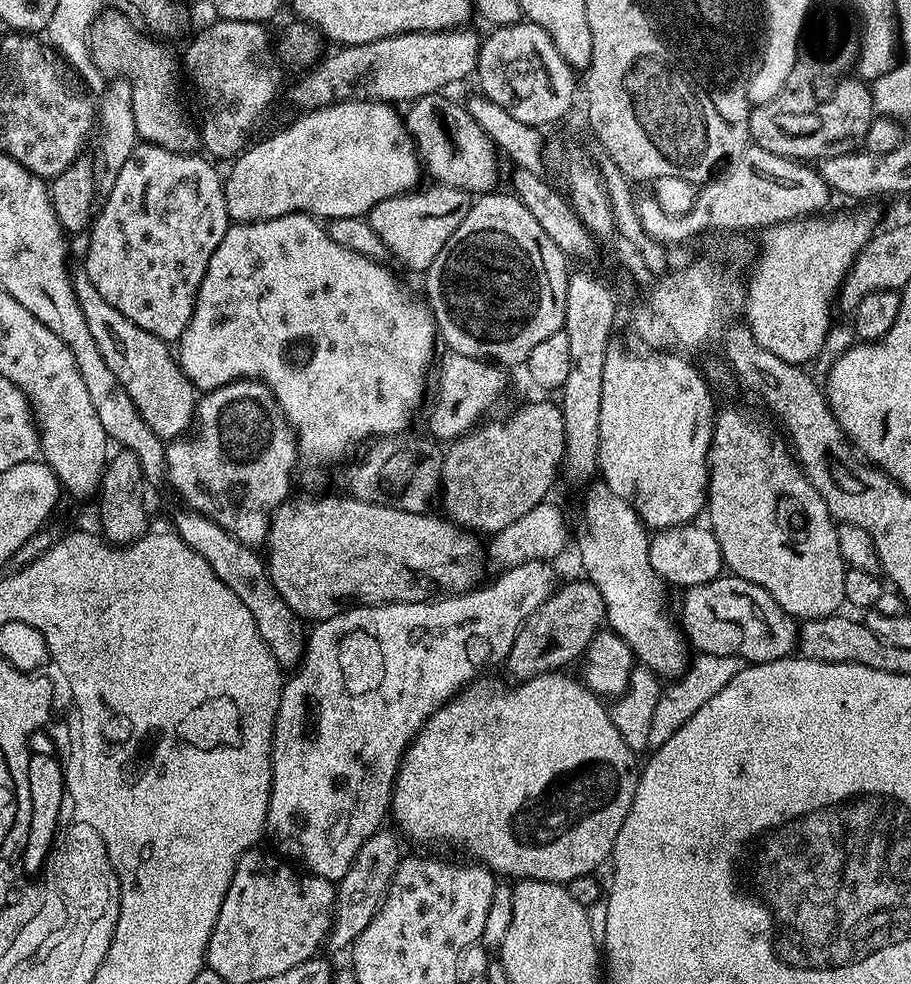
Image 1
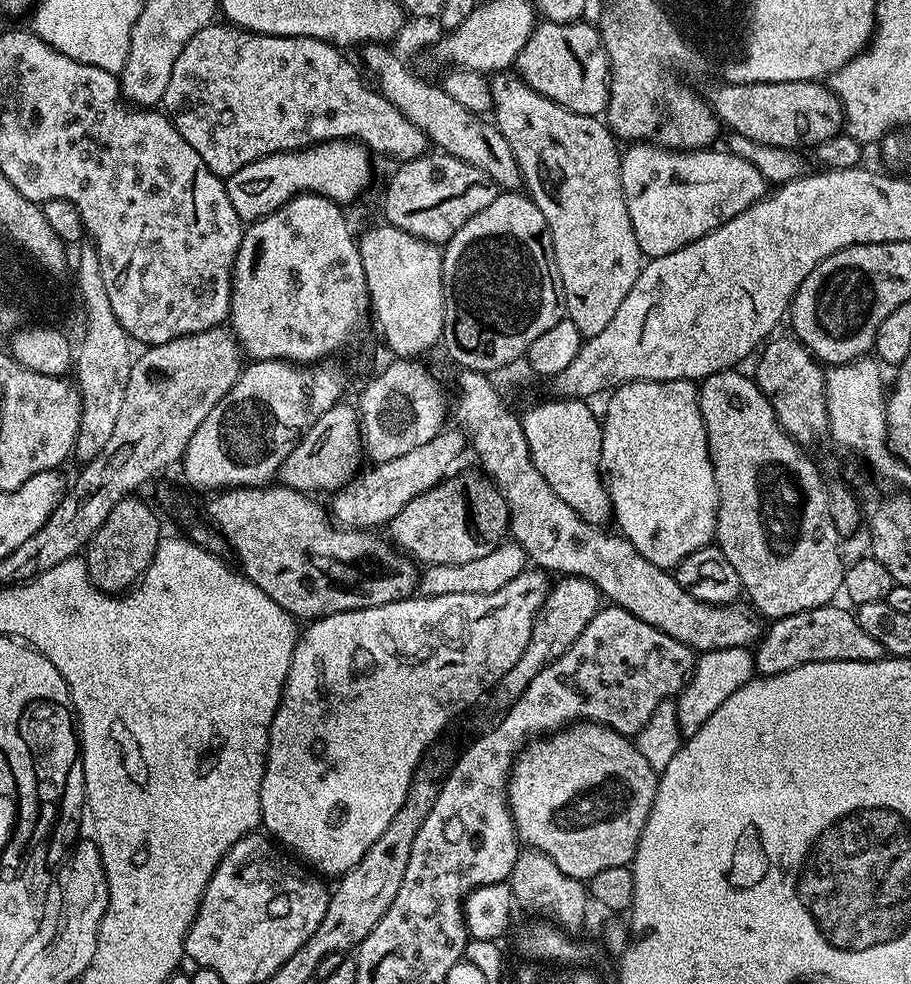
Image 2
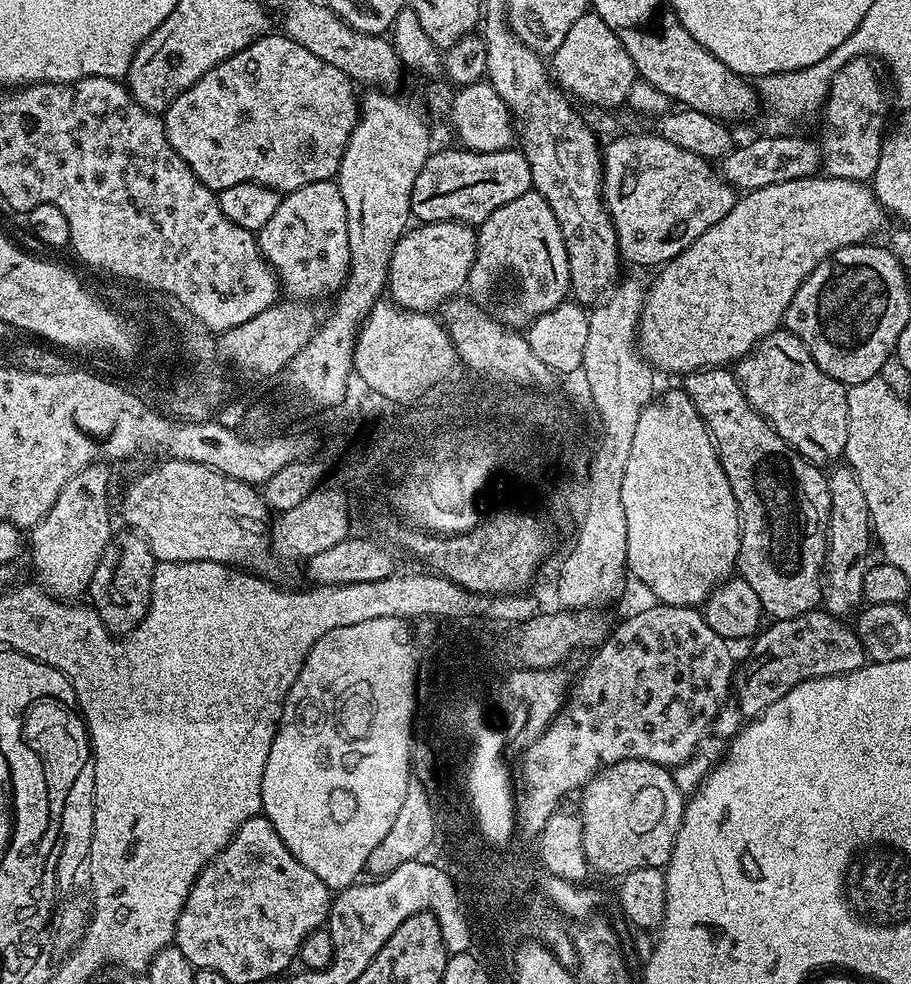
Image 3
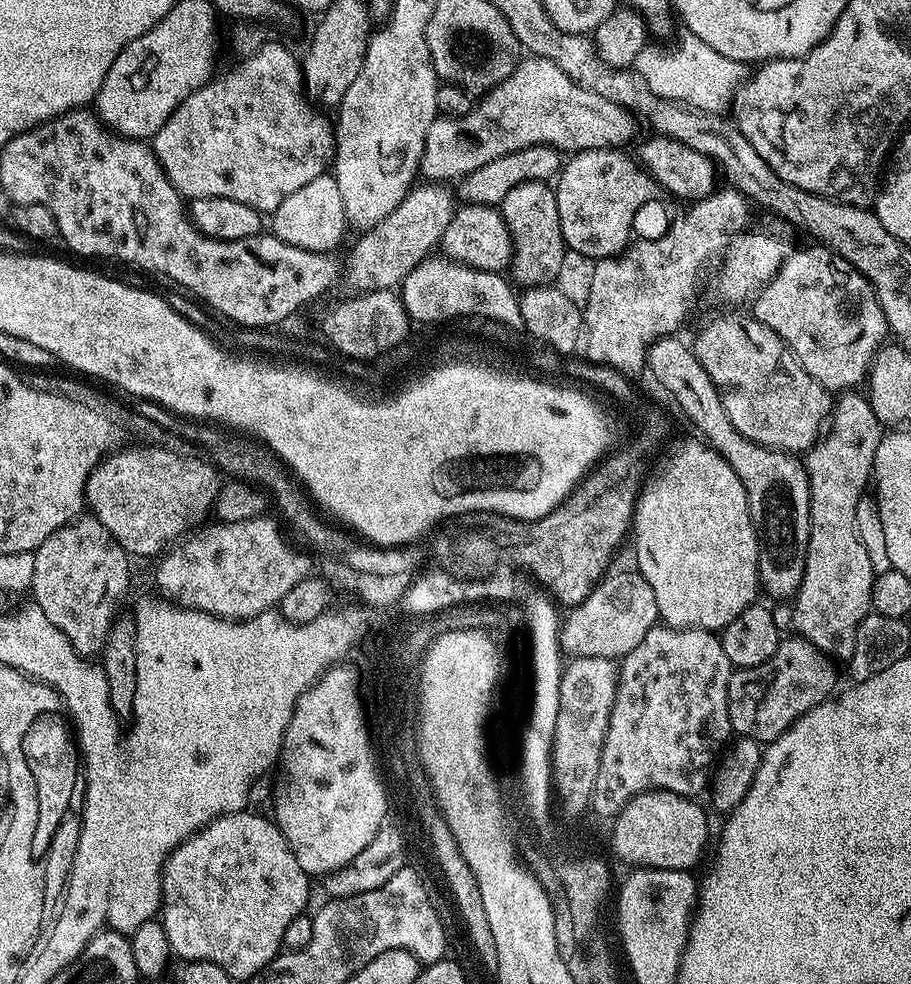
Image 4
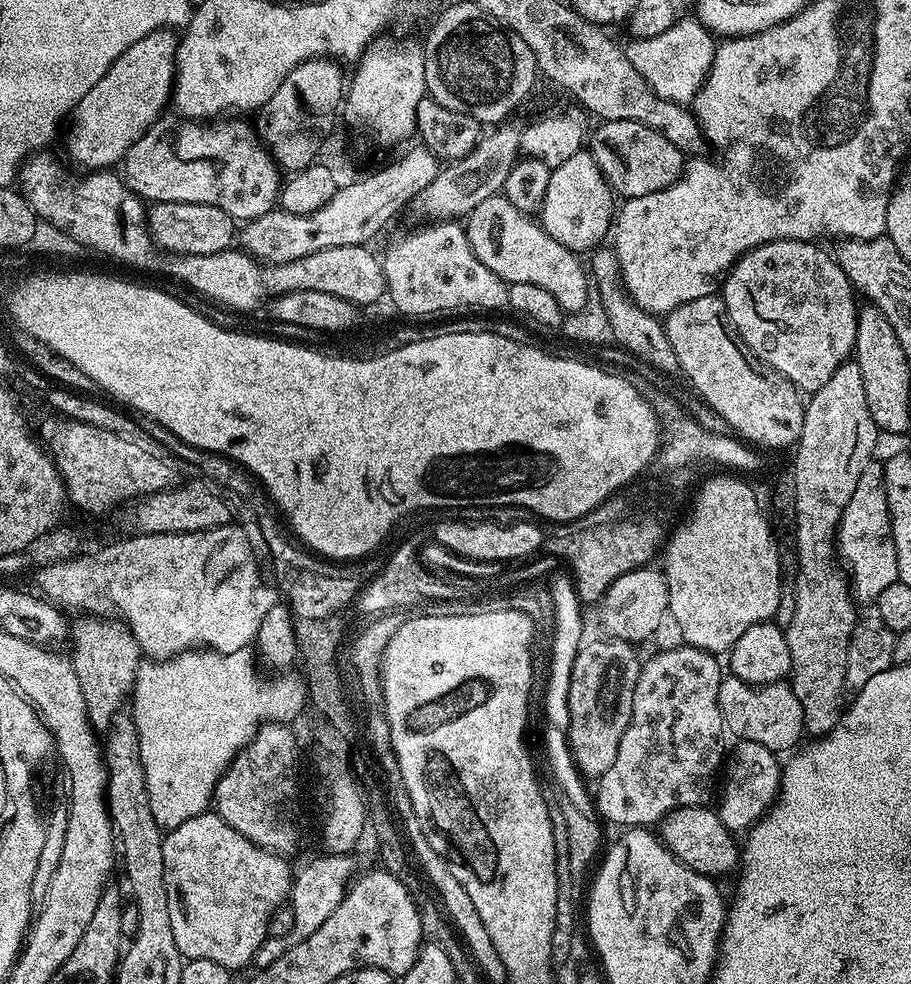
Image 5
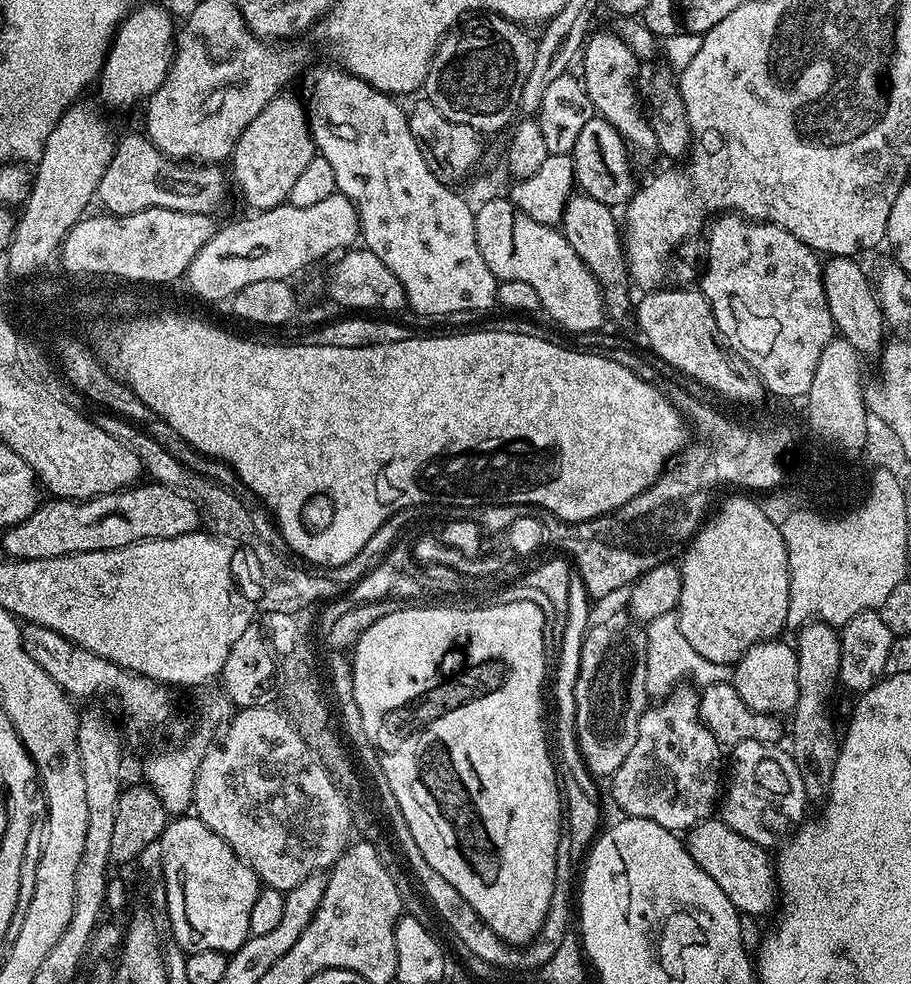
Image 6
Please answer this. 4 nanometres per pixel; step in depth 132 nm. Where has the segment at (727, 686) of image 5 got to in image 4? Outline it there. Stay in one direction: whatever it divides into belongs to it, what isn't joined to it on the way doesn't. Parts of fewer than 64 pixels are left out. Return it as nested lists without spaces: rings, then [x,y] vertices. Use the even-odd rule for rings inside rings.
[[[795,634],[781,639],[778,650],[766,662],[757,668],[737,668],[728,683],[728,721],[732,723],[732,731],[737,737],[748,737],[759,742],[771,742],[793,724],[802,714],[809,712],[815,704],[829,699],[830,694],[837,691],[836,668],[833,657],[815,648],[803,636]]]

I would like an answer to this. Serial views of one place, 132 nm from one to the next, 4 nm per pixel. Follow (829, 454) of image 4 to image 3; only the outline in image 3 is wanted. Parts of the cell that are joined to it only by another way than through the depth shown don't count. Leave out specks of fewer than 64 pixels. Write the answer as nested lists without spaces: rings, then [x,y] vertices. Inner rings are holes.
[[[847,466],[833,467],[827,473],[827,477],[828,489],[832,495],[832,505],[828,515],[828,554],[826,579],[822,584],[822,604],[832,615],[848,618],[848,615],[851,617],[861,607],[864,600],[862,594],[862,578],[865,570],[864,555],[868,552],[868,540],[870,544],[868,507],[866,498],[862,498],[862,488],[858,486],[858,478],[851,468]]]

